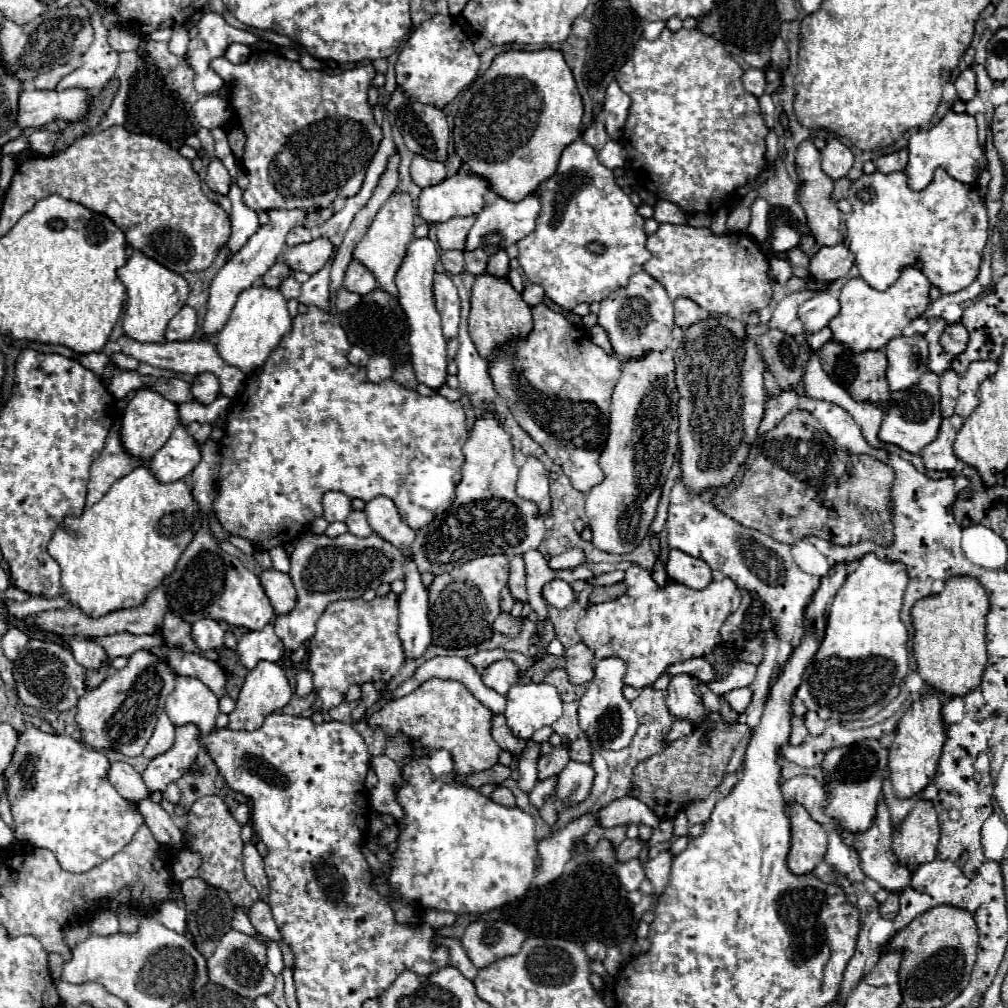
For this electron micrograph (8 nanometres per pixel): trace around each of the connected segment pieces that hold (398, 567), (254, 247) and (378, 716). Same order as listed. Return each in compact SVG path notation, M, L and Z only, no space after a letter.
M307 532L295 544L291 554L291 580L297 588L297 606L285 616L277 616L275 634L283 640L287 650L297 650L315 634L315 622L327 608L327 604L347 598L361 598L365 590L377 590L379 584L405 580L403 578L405 552L397 546L371 534L365 538L343 534L329 538L325 534Z
M269 210L269 224L261 226L247 242L245 246L235 252L229 262L213 276L211 284L209 284L209 300L207 300L207 314L201 326L201 340L209 340L213 336L217 336L223 326L227 324L227 318L231 314L231 308L237 300L237 294L249 286L253 286L255 282L259 282L259 278L277 262L277 258L283 254L285 250L285 236L289 234L289 230L293 226L299 226L305 218L303 210Z
M431 678L409 696L387 702L365 720L369 728L381 728L387 738L405 734L409 744L411 738L419 738L427 750L447 750L455 774L465 776L489 770L497 764L501 748L491 738L491 714L493 712L485 708L461 682Z

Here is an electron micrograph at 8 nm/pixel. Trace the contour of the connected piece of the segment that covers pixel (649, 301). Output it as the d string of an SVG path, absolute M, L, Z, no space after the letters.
M637 272L631 276L625 288L615 290L607 300L601 302L599 326L607 330L619 358L639 358L649 350L665 350L673 340L673 302L653 276L647 272Z

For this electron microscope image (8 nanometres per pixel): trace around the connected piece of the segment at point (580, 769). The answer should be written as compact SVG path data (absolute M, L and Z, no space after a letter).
M571 760L559 774L555 786L555 798L563 802L563 806L579 806L587 800L591 786L595 780L595 770L589 764L581 764Z

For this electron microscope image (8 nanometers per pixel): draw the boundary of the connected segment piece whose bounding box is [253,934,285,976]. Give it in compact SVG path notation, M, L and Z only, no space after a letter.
M255 934L253 936L257 942L263 942L263 946L267 946L267 968L277 976L277 974L281 974L283 972L283 956L281 956L281 950L279 950L279 946L277 946L277 942L271 942L271 940L267 940L267 938L263 938L263 936L259 936L259 934Z

